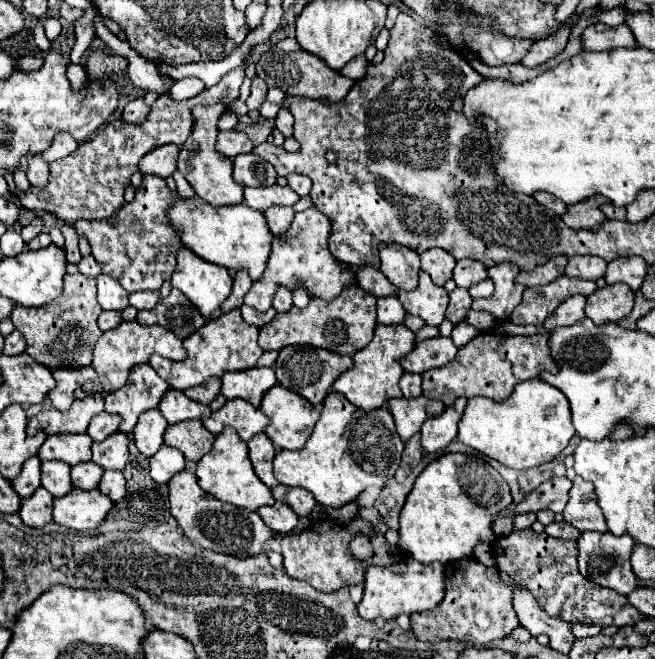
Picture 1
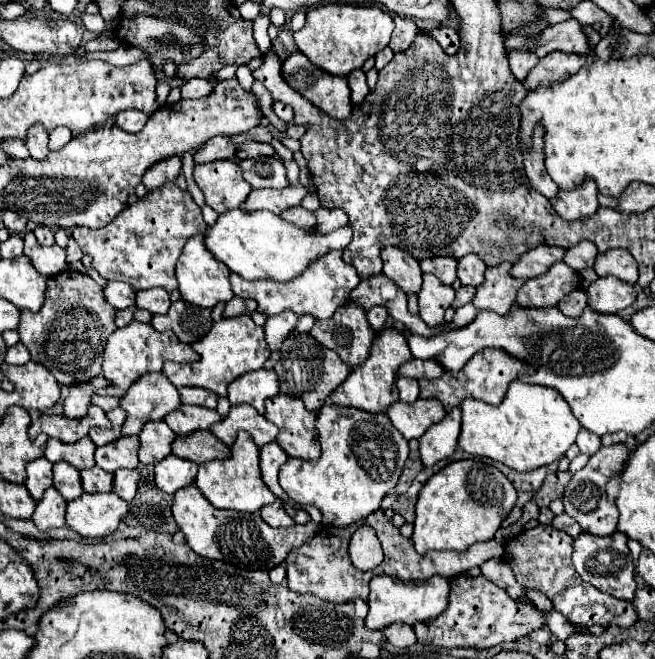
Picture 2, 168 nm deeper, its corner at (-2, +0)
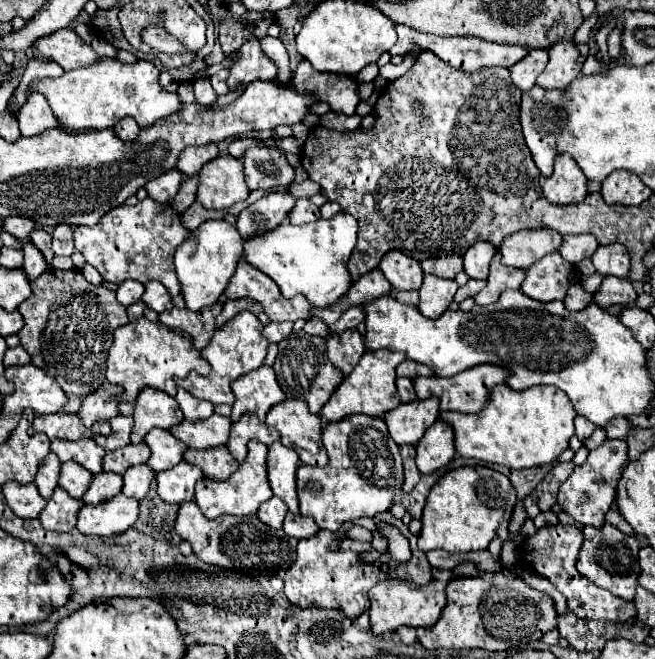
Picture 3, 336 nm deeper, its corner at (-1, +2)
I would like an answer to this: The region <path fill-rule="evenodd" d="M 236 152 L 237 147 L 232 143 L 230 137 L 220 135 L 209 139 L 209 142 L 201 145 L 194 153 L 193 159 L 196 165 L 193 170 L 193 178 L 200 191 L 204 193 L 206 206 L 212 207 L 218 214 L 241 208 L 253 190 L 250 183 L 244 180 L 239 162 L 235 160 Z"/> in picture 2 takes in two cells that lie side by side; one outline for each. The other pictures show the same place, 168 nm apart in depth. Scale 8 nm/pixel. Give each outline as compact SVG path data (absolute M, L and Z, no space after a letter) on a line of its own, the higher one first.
M217 136L209 139L209 142L201 145L196 153L194 153L194 163L204 164L218 160L235 160L237 147L230 137Z
M237 160L196 164L193 172L197 186L204 193L206 206L218 214L241 208L253 190L244 180Z

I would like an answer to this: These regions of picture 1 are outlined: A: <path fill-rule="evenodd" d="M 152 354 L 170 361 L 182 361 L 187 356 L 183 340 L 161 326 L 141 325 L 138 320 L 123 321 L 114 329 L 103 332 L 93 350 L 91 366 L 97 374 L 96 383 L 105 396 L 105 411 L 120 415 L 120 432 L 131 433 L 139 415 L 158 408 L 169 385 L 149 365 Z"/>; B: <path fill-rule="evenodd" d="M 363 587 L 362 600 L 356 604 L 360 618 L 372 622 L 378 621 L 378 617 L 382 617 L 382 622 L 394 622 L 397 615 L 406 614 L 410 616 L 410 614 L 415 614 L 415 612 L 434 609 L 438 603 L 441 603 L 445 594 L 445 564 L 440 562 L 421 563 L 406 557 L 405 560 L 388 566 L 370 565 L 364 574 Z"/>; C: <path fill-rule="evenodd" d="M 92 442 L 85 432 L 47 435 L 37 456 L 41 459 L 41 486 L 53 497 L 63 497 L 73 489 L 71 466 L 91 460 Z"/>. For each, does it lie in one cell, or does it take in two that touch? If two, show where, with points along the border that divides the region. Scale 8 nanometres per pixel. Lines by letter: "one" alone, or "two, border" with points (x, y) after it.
A: two, border (148, 363), (136, 364), (128, 372), (125, 383), (104, 395)
B: one
C: two, border (41, 460), (61, 460), (70, 466)

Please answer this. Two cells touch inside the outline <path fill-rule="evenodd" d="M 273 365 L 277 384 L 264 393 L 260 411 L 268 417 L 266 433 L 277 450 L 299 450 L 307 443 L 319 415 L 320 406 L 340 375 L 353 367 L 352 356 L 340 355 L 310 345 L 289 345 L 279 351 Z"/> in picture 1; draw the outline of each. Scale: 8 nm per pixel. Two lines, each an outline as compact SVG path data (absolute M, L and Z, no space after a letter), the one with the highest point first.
M289 345L279 351L278 359L273 365L277 385L294 391L308 399L313 406L320 407L331 387L340 375L353 367L352 356L340 355L327 349L311 347L310 345Z
M274 385L264 393L261 400L260 411L268 417L269 425L263 433L266 433L270 441L276 446L277 450L299 450L307 443L308 438L312 434L319 415L320 407L313 406L312 403L297 395L294 391Z

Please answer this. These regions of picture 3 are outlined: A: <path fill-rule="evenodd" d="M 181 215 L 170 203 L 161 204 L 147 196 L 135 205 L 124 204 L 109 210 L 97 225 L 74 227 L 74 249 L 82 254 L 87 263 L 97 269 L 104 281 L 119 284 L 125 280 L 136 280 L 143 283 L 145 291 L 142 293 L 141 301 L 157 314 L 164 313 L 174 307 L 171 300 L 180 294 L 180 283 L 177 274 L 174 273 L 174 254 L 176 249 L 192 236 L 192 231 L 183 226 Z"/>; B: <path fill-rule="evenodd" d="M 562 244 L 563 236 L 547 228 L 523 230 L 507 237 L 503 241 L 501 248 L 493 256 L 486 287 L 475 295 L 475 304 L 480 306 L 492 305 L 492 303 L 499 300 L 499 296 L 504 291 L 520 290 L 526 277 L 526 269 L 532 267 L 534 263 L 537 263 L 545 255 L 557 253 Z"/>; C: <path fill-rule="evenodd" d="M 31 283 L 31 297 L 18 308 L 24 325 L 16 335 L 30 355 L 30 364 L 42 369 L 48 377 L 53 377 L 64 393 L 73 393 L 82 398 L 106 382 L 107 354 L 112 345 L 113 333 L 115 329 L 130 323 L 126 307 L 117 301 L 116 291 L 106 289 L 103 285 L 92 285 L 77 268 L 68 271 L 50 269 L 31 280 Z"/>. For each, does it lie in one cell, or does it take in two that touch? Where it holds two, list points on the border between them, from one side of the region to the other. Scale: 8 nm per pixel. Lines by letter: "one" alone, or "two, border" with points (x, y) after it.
A: two, border (144, 284), (152, 279), (158, 280), (166, 288), (171, 298)
B: two, border (499, 250), (501, 260), (507, 266), (525, 270)
C: one

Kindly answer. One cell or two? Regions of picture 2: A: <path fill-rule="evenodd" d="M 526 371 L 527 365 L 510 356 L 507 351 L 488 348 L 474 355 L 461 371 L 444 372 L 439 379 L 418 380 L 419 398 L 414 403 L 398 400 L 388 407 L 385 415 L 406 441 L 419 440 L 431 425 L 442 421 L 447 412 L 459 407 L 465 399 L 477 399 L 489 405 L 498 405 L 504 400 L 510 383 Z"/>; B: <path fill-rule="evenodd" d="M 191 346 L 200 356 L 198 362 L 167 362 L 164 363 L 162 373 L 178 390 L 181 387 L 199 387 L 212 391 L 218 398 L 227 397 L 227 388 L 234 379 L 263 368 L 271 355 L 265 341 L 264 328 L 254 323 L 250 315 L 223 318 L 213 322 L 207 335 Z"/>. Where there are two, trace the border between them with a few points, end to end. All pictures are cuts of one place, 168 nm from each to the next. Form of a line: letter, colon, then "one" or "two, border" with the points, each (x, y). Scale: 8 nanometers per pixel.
A: two, border (419, 398), (435, 398), (447, 411)
B: one

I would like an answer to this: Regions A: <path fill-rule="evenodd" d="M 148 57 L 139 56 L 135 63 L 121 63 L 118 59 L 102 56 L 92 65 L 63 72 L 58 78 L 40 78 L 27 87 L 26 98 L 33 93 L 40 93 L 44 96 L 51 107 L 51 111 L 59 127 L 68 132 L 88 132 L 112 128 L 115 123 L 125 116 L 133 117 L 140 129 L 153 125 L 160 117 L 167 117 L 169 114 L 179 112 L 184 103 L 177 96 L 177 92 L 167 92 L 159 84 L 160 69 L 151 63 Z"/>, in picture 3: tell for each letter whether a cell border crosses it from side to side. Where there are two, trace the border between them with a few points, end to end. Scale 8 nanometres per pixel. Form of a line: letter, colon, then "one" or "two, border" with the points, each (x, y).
A: one

